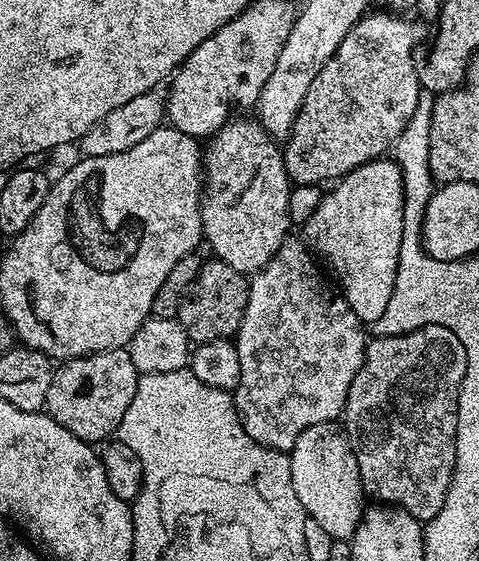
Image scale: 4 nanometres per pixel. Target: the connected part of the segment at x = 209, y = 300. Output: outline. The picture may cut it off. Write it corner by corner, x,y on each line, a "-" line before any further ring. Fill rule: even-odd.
213,258
201,266
198,278
192,283
192,291
182,302
178,317
193,345
235,337
246,314
248,282
249,277
245,273
234,270
234,266
226,266
226,262
221,260

